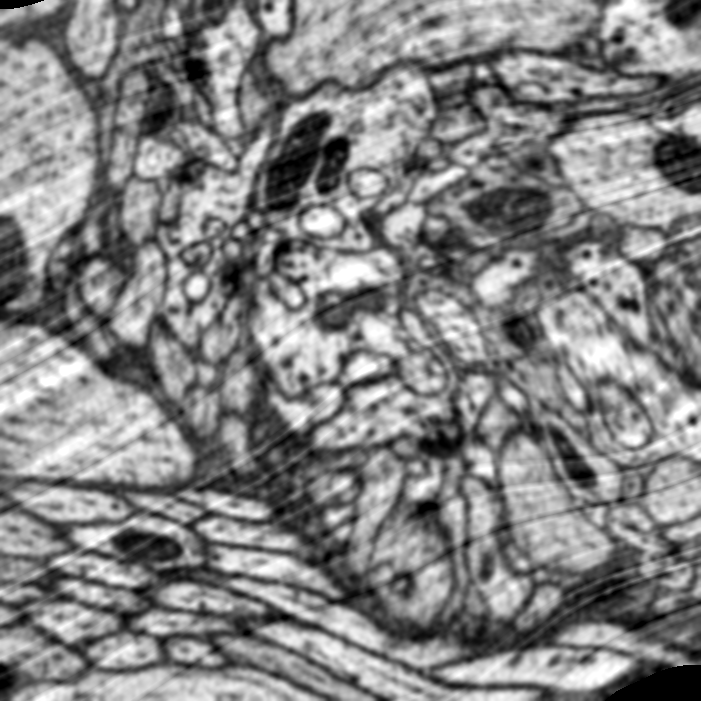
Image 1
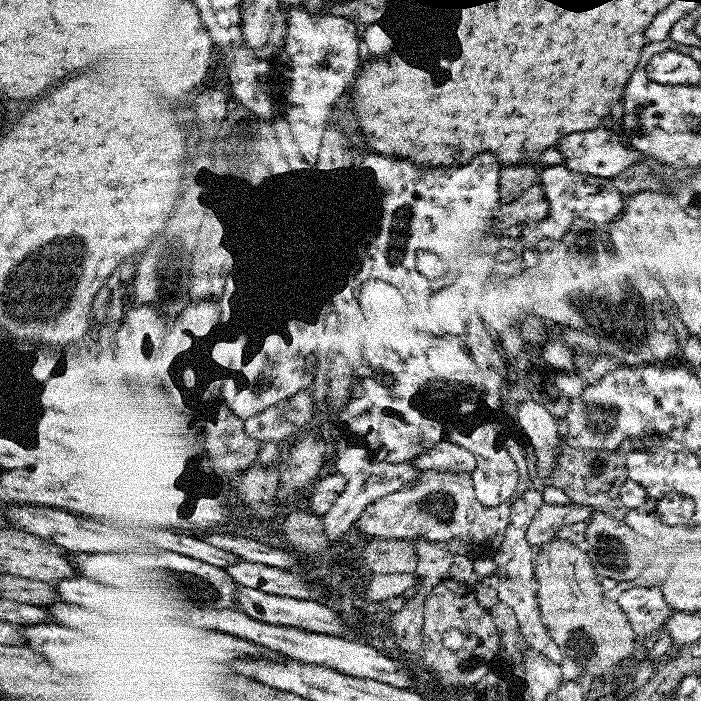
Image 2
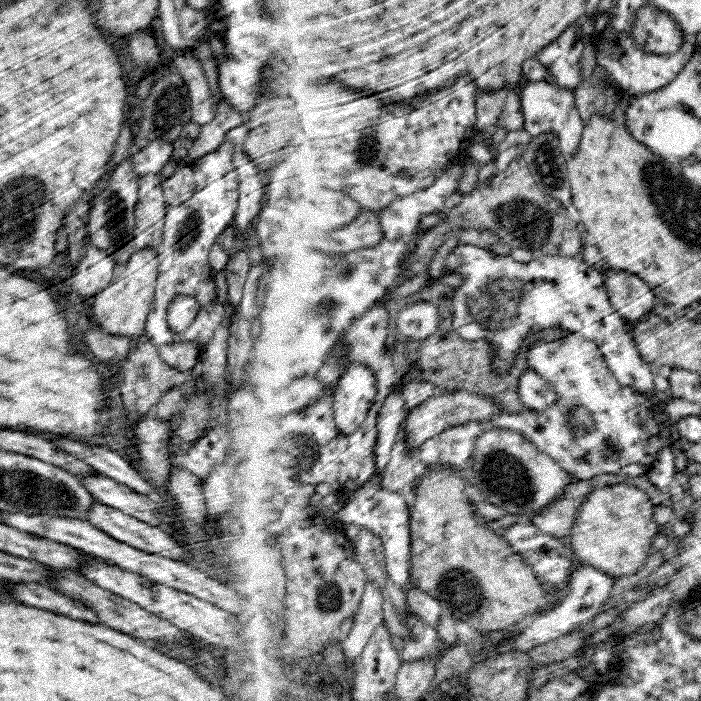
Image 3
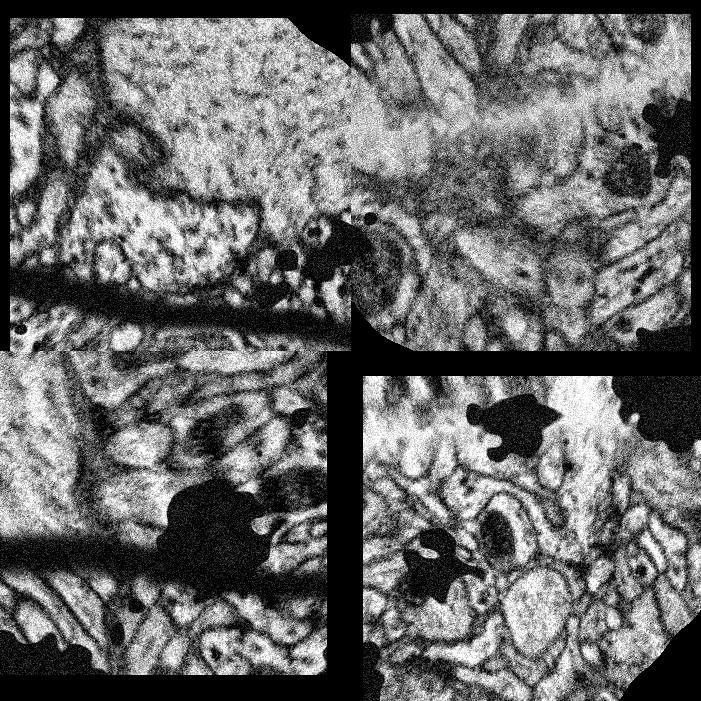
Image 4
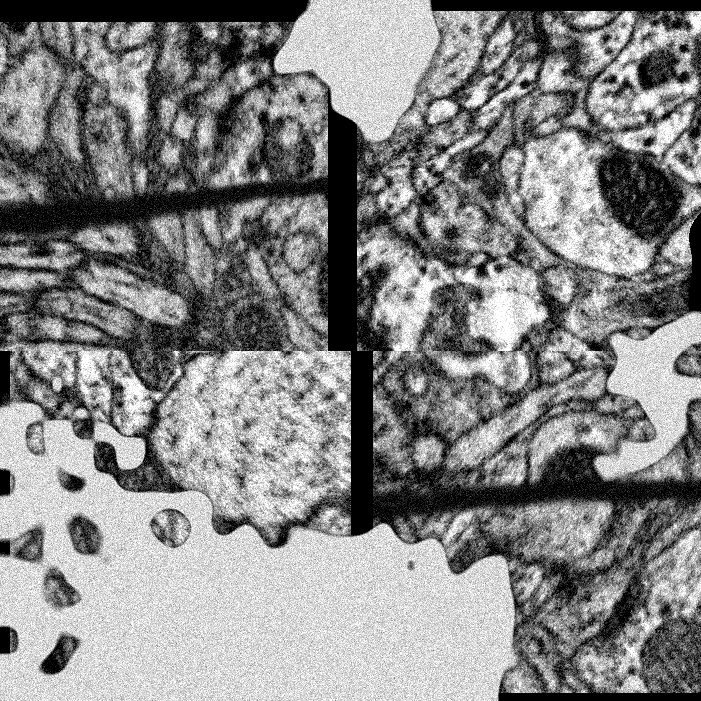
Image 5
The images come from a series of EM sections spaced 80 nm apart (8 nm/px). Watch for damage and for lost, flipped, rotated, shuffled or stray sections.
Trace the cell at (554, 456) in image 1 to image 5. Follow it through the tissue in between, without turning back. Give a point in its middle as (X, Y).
(578, 454)

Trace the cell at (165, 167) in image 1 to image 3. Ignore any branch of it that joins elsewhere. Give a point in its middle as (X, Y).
(152, 160)

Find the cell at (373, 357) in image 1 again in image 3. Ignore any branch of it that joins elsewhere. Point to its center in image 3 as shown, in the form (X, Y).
(300, 395)

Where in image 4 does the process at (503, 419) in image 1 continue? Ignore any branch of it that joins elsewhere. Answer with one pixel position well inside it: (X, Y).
(476, 451)

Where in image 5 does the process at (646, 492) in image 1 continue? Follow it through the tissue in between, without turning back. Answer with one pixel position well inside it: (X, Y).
(651, 472)

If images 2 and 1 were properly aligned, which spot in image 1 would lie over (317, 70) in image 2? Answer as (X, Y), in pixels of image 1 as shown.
(224, 51)

